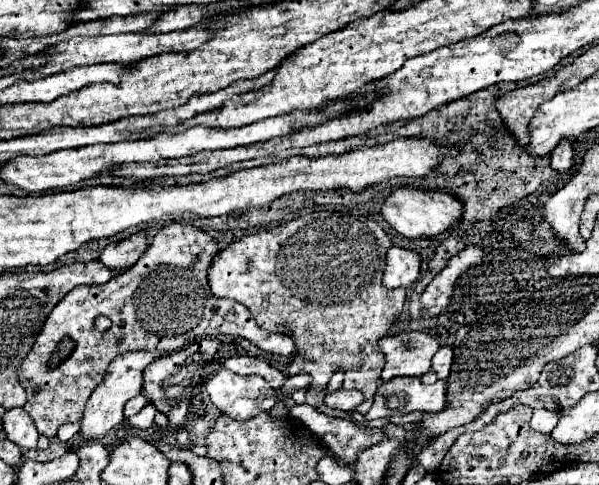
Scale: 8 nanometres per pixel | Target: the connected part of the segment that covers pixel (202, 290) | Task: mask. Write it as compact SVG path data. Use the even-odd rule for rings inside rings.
M171 222L155 234L153 242L135 266L121 272L113 278L113 282L71 290L53 308L39 330L31 352L17 368L17 380L27 392L27 414L33 418L39 434L53 438L57 436L59 426L77 422L83 416L85 402L97 382L105 378L109 362L117 354L125 354L129 350L151 348L173 352L203 336L237 334L259 346L263 352L283 354L287 358L297 354L293 338L261 330L245 306L227 298L213 298L213 294L209 294L207 268L217 252L217 242L207 232L185 222ZM97 316L111 318L113 326L109 332L97 334L97 330L93 330L93 320ZM65 334L69 334L77 346L69 358L59 364L59 368L51 370L47 366L49 358Z

